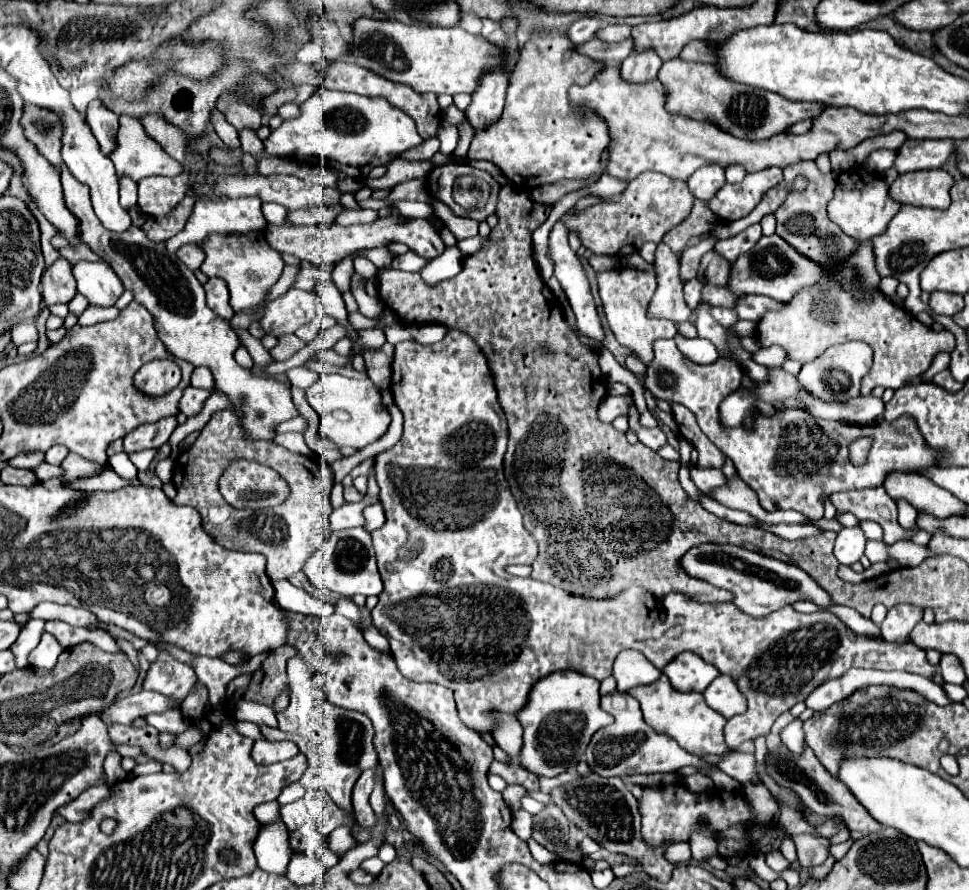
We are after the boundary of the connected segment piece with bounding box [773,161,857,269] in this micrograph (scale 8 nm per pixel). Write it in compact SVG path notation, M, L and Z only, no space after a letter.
M805 161L805 163L797 163L793 167L785 167L783 169L785 181L793 181L797 175L805 175L807 177L807 187L803 191L789 191L787 199L783 201L783 205L773 213L777 219L777 235L783 237L791 247L795 247L795 251L799 251L803 257L821 263L821 267L833 269L841 263L845 263L855 251L857 251L857 241L851 239L849 235L845 235L835 223L829 221L827 217L827 203L833 197L835 185L837 185L837 175L829 173L823 175L817 165L813 161Z

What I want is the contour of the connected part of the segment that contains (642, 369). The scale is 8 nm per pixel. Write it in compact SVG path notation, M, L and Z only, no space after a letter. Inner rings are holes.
M635 354L629 355L626 358L625 367L632 373L635 373L637 377L640 377L640 379L645 378L647 367Z

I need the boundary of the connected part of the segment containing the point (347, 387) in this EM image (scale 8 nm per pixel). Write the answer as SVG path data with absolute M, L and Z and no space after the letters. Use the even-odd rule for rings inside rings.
M321 373L319 379L305 389L305 399L319 415L319 433L339 447L363 449L383 437L391 423L391 415L381 401L381 393L373 387L373 383L369 383L369 379L359 381L343 375Z

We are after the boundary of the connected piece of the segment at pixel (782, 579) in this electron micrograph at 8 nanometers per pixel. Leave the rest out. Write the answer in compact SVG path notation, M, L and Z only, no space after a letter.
M713 543L713 545L695 547L685 555L681 567L685 567L687 575L705 579L715 587L731 591L735 595L735 605L749 615L767 615L785 605L793 605L795 601L811 601L821 609L835 605L831 595L825 589L821 589L803 569L735 545Z

